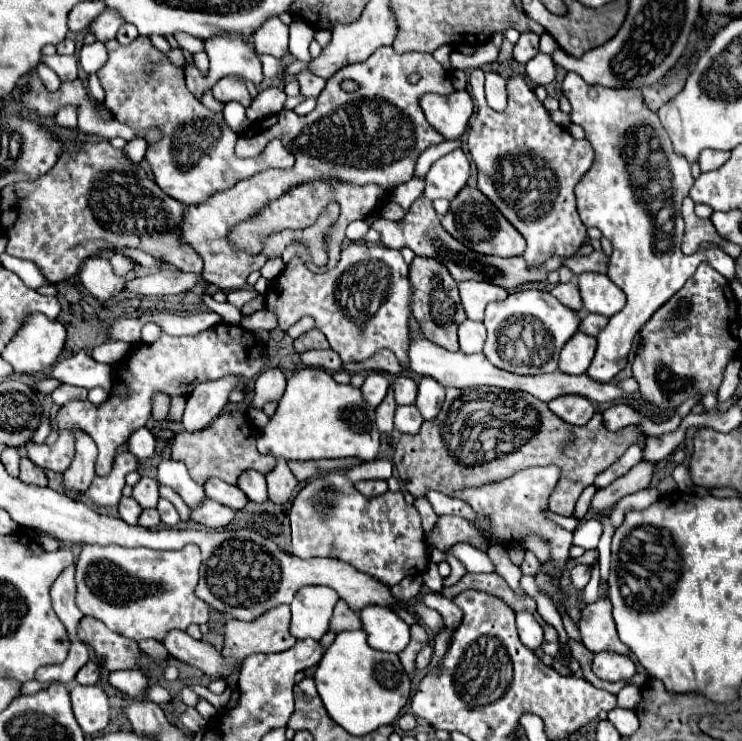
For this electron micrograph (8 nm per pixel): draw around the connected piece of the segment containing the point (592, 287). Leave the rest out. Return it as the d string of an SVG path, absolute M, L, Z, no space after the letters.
M580 274L578 288L582 294L584 308L594 314L602 314L606 318L620 312L626 304L624 292L606 276L606 274Z

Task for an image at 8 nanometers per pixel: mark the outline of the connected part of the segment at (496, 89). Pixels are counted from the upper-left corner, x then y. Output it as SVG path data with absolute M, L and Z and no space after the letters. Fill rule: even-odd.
M486 72L486 100L496 112L502 112L506 108L506 80L498 72Z

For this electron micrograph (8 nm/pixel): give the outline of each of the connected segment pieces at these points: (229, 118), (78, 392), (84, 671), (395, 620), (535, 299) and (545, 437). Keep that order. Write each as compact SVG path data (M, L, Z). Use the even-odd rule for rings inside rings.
M228 102L228 104L224 104L224 112L222 114L224 114L224 120L230 124L230 128L234 132L238 132L246 122L246 108L242 104Z
M62 384L60 388L56 388L52 392L52 398L54 398L54 402L58 406L64 406L64 404L68 404L72 400L86 400L86 396L88 396L88 390L78 388L78 386L68 386L68 384Z
M88 662L80 668L78 676L76 676L76 682L78 684L98 684L100 682L100 668L96 662Z
M366 606L360 612L362 630L368 634L368 644L382 652L402 652L410 642L408 624L386 606Z
M522 290L522 292L512 292L504 302L492 302L488 304L486 308L486 318L484 318L484 326L488 330L488 338L486 338L486 344L484 344L484 354L488 356L488 360L502 368L502 370L508 370L508 372L516 372L516 374L540 374L540 372L554 372L558 370L558 354L562 350L562 346L578 332L578 326L580 326L582 318L576 316L574 312L570 312L570 308L564 308L564 304L560 304L550 292L546 290ZM522 316L532 316L532 318L538 318L540 320L540 326L544 328L542 330L542 346L540 346L540 354L534 354L528 356L528 352L516 352L514 358L508 358L506 352L500 350L498 354L498 336L500 336L500 328L510 322L510 320L516 320L516 318L522 318Z
M476 386L476 388L446 388L446 400L440 408L440 414L436 420L428 420L422 424L420 432L416 436L402 434L396 452L394 452L394 466L398 468L400 482L406 486L406 490L412 496L424 496L426 488L434 488L444 494L454 494L464 488L478 488L488 482L506 480L518 470L524 470L528 466L558 466L560 468L560 480L550 496L550 510L562 516L570 516L574 512L574 504L582 490L594 482L594 476L614 464L630 444L642 444L646 446L648 436L636 426L626 426L618 432L610 432L602 426L602 414L596 412L592 420L584 426L572 426L560 418L548 408L546 402L532 398L528 392L510 392L496 386Z

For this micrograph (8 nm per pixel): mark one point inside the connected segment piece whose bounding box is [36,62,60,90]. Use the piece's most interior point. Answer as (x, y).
(50, 78)

